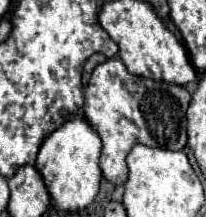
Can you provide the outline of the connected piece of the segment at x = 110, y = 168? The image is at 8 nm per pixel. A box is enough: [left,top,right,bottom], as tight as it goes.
[84,57,190,185]

